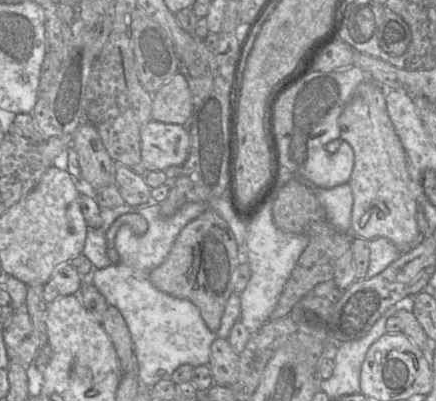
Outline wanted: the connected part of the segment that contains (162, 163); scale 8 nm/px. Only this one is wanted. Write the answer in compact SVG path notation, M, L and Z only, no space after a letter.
M150 119L140 131L141 162L146 171L181 167L186 161L189 133L183 125Z

